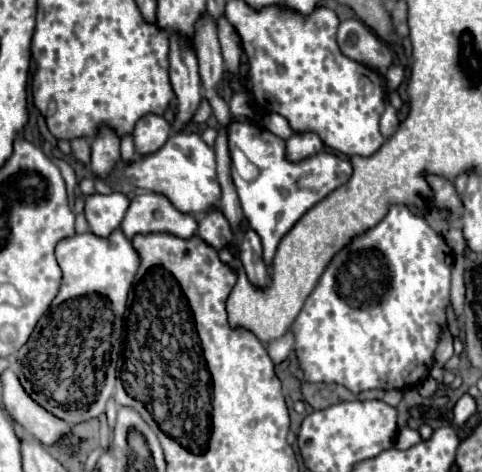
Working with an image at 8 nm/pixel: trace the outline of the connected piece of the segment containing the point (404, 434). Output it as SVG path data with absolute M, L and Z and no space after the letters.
M400 427L398 429L398 435L396 435L396 441L394 441L394 447L396 449L408 449L416 443L420 443L422 437L416 429L410 429L410 427Z

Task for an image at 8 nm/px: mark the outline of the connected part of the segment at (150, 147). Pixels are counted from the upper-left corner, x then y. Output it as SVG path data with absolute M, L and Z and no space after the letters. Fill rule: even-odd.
M154 113L144 115L132 131L138 155L148 155L158 151L166 143L168 135L170 135L170 123Z

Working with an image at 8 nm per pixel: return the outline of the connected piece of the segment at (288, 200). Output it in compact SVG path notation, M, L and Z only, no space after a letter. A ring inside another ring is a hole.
M234 121L232 123L232 143L244 151L244 155L260 169L260 177L252 183L240 179L236 169L232 169L234 187L240 197L240 205L244 211L244 217L248 221L248 227L258 233L262 241L262 259L266 267L272 265L276 247L280 239L294 227L294 223L318 201L322 201L328 193L332 193L336 187L344 185L352 175L352 165L346 159L340 159L336 153L320 151L312 157L306 157L298 163L288 161L286 157L286 141L270 133L268 129L262 129L254 125L252 121Z

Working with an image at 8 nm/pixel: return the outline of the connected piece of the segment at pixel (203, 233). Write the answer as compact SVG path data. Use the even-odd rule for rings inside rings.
M212 209L212 213L204 213L204 217L200 219L198 223L198 235L210 243L212 247L216 249L222 249L222 247L228 247L234 233L224 217L224 213L220 213L220 209Z

